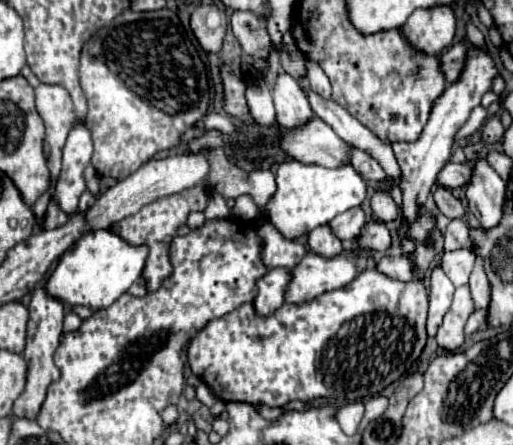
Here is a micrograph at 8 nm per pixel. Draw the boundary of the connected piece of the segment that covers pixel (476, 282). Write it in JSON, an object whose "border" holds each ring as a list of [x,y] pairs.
{"border":[[[476,258],[476,266],[472,270],[472,276],[470,276],[470,292],[472,292],[472,298],[474,298],[474,308],[480,310],[480,308],[488,308],[488,302],[490,302],[490,286],[488,286],[488,278],[482,270],[482,260]]]}

